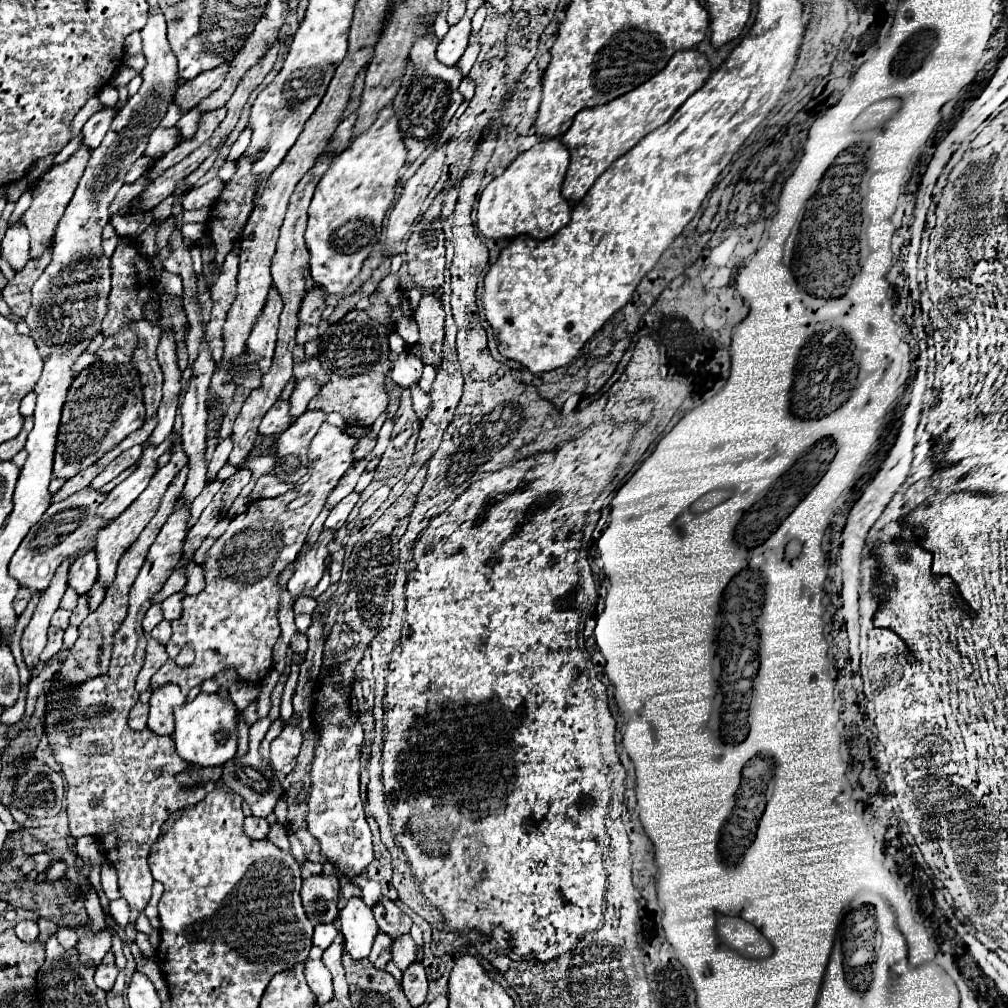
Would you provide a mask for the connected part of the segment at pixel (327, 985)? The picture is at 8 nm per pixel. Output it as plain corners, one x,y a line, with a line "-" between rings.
309,958
305,962
305,978
307,978
311,990
317,994
319,1006
325,1006
333,998
333,986
331,986
331,972
321,962
321,958
317,958
317,960

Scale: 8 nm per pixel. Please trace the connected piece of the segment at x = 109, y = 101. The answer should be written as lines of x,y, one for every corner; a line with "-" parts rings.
110,84
105,85
97,94
97,97
104,106
111,108
115,107
119,99
117,89

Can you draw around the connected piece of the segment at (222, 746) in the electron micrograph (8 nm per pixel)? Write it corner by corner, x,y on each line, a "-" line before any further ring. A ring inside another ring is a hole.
199,692
199,696
193,702
187,702
175,710
173,740
177,744
179,756
197,766
223,766
237,752
237,718
239,710
231,698

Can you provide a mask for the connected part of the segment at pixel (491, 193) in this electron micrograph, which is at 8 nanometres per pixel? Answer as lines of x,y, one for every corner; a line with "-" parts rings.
549,138
541,140
535,144
531,150
523,152
517,156
515,162
503,172
503,176
497,176
487,184
479,198
479,208
477,208
477,228
485,238
513,238
527,234
531,238
551,238
557,234
571,218
571,206
569,202
561,196
561,184
565,180
565,172
569,166
569,150
559,138

